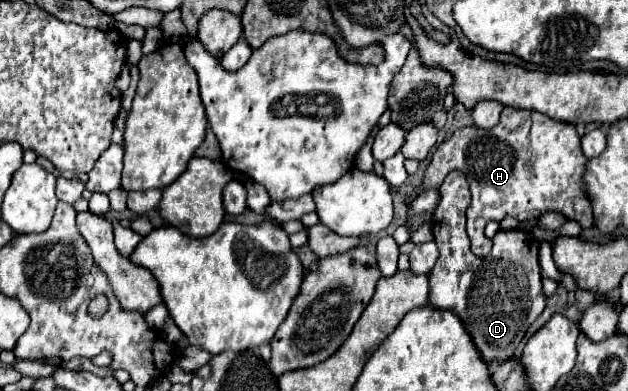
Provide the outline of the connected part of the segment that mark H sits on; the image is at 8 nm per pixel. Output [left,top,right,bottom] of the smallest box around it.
[418,106,594,256]

